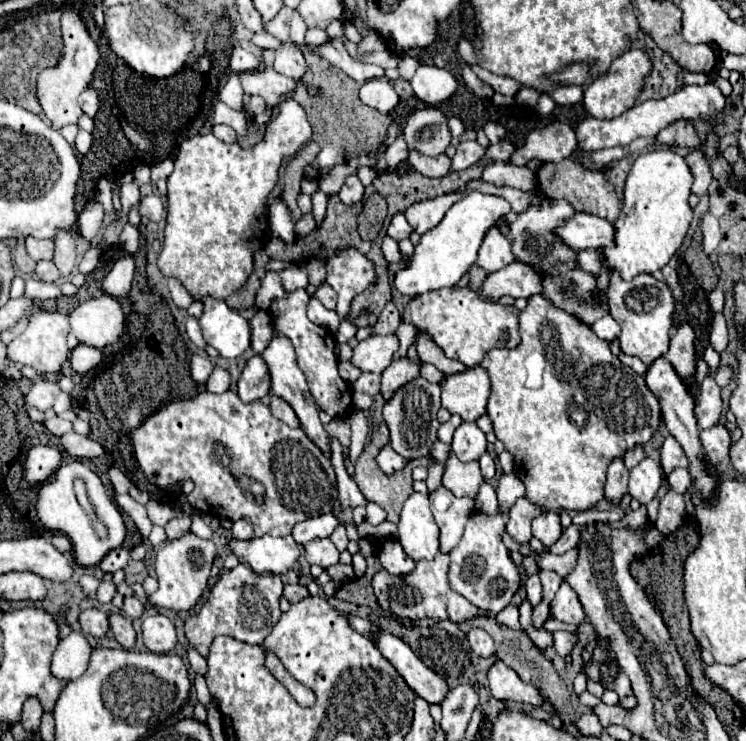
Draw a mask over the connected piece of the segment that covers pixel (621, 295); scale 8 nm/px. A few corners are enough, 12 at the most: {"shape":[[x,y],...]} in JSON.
{"shape":[[611,272],[621,350],[647,366],[669,348],[671,290]]}

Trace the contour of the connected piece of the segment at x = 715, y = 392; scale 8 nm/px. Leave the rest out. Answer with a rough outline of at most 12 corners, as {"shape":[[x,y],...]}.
{"shape":[[709,374],[695,400],[699,428],[721,418],[719,386]]}

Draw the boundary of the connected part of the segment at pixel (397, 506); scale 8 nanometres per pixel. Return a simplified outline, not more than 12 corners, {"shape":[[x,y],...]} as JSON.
{"shape":[[385,422],[355,464],[355,482],[369,502],[397,522],[413,492],[409,462],[387,476],[375,456],[389,444]]}

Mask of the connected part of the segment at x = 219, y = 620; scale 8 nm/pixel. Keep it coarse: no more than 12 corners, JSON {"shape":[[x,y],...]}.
{"shape":[[225,570],[185,620],[207,658],[215,636],[261,644],[279,622],[281,576]]}

